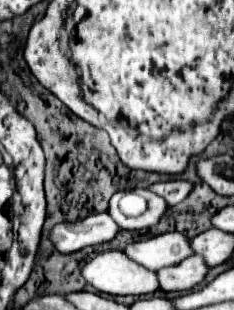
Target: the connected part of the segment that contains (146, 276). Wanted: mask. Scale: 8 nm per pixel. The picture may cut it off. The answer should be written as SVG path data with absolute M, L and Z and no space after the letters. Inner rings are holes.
M120 250L100 252L82 266L82 278L104 294L152 294L158 290L156 274L132 262Z

